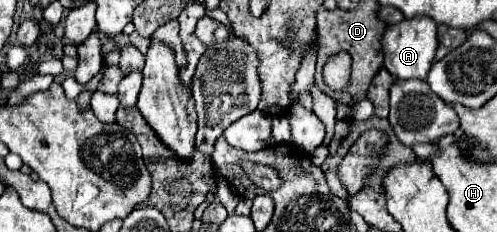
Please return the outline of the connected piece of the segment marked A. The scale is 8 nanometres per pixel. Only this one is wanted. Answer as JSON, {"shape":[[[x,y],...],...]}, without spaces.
{"shape":[[[414,16],[404,18],[398,24],[388,24],[386,32],[382,34],[382,52],[384,52],[384,66],[394,78],[420,78],[428,76],[428,70],[434,62],[438,38],[436,38],[436,22],[428,16]]]}

